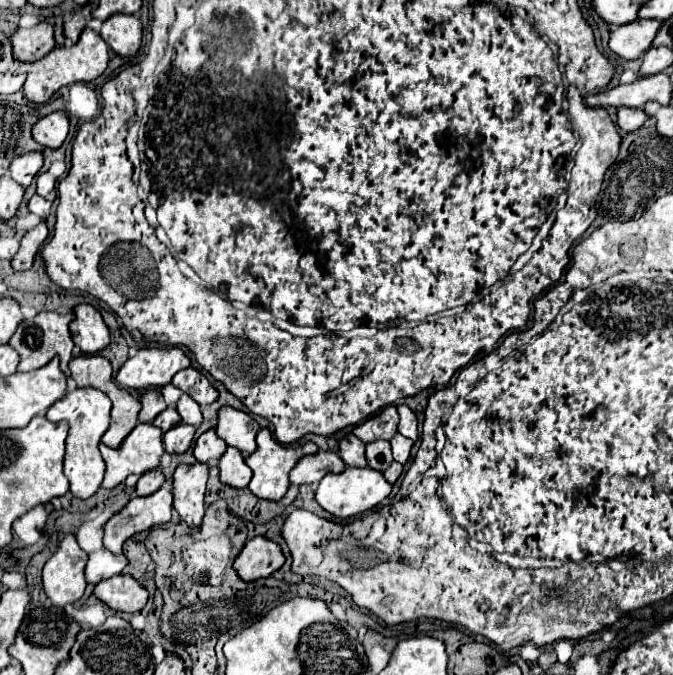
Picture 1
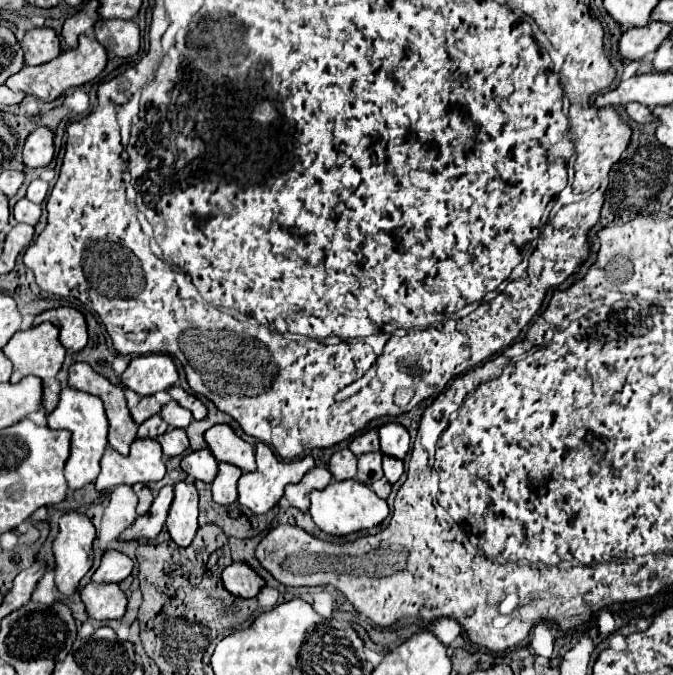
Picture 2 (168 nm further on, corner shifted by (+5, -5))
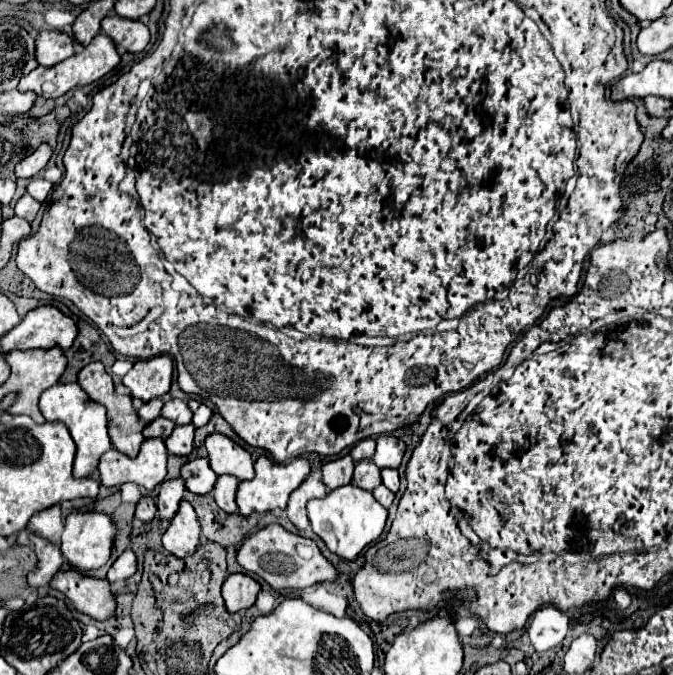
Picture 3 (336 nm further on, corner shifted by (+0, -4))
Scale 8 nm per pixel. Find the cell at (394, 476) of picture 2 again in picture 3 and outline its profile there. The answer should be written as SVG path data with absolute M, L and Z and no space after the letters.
M382 469L382 483L390 489L390 491L398 491L400 487L400 477L398 477L398 469Z

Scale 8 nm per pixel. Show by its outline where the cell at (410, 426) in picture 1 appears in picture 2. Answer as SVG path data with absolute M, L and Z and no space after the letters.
M389 422L389 424L383 424L379 428L379 452L383 456L391 456L391 458L405 458L405 454L409 452L409 434L407 430L401 426L401 424L395 424L395 422Z

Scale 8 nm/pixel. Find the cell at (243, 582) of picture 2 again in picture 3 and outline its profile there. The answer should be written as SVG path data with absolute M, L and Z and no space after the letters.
M246 573L228 575L228 579L222 585L222 597L230 613L238 613L252 607L258 593L260 593L260 583Z

